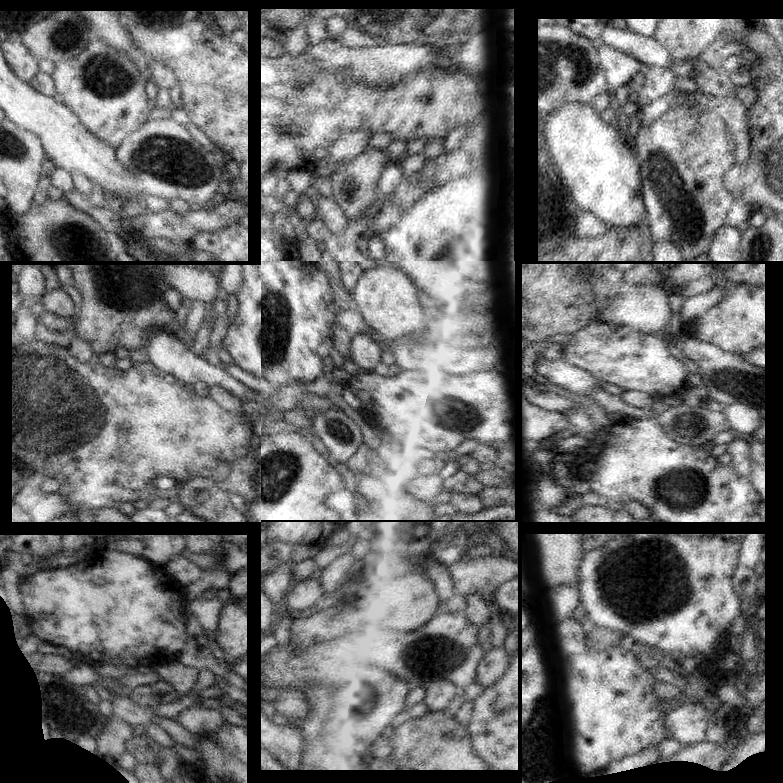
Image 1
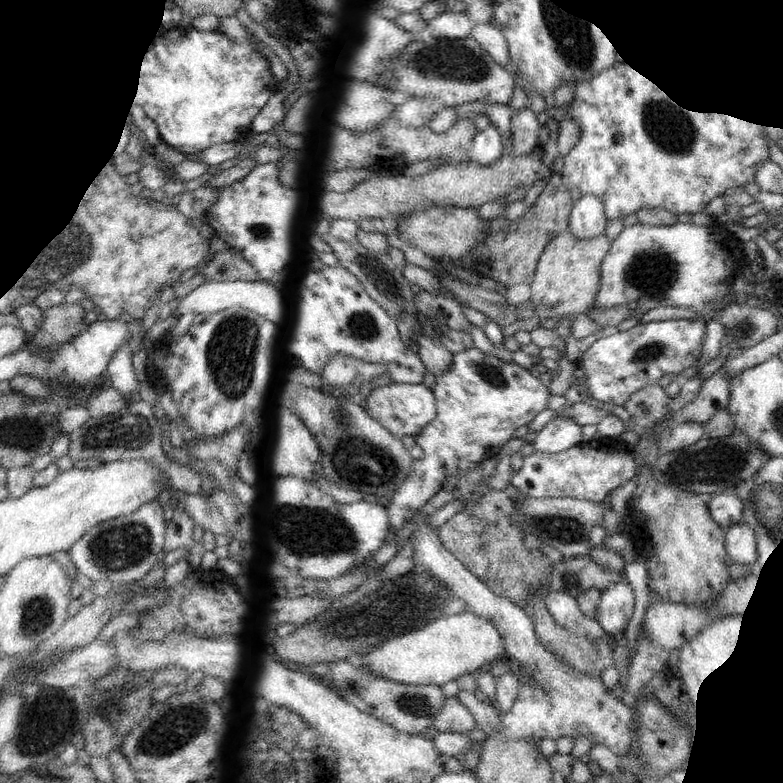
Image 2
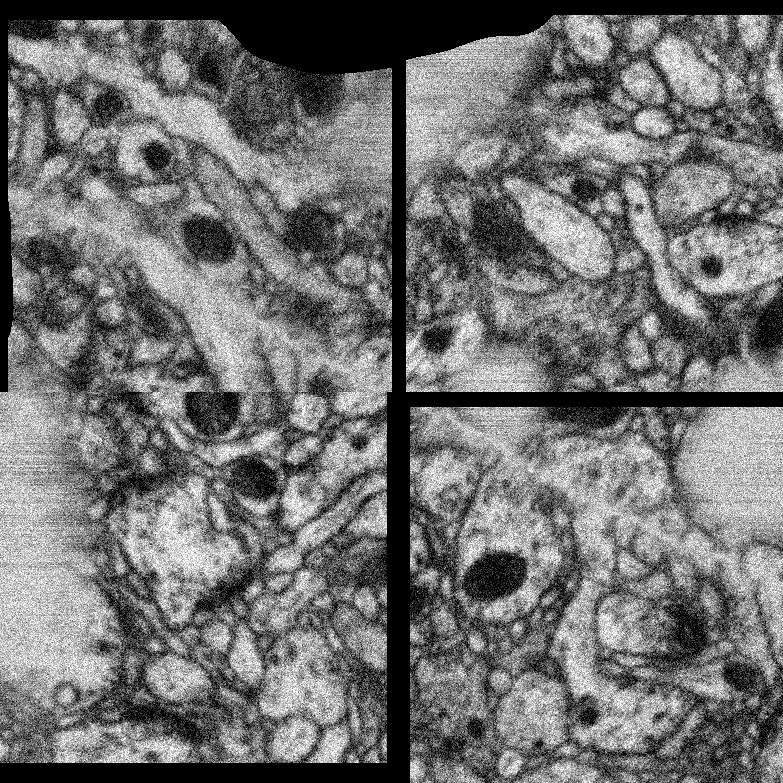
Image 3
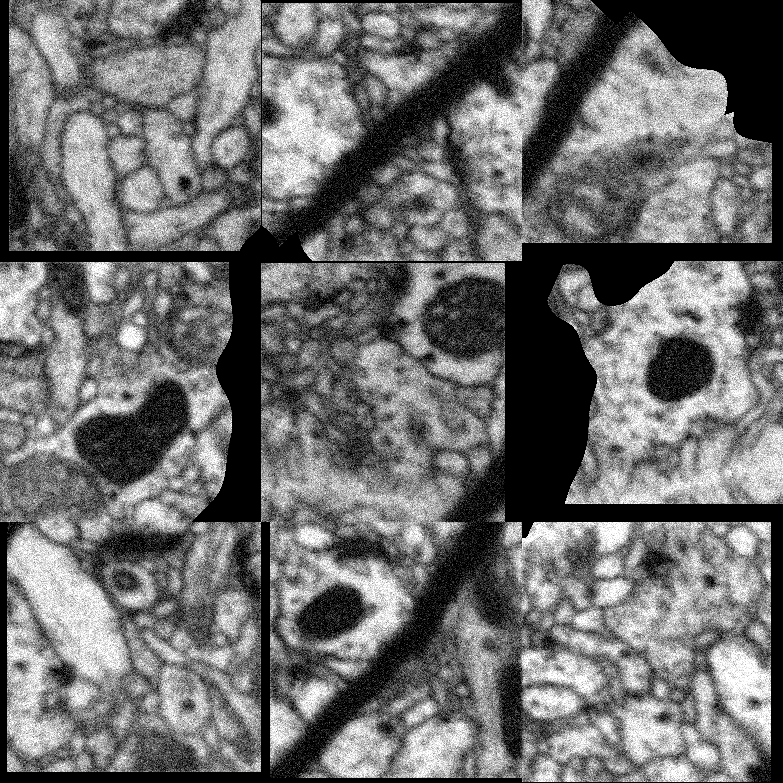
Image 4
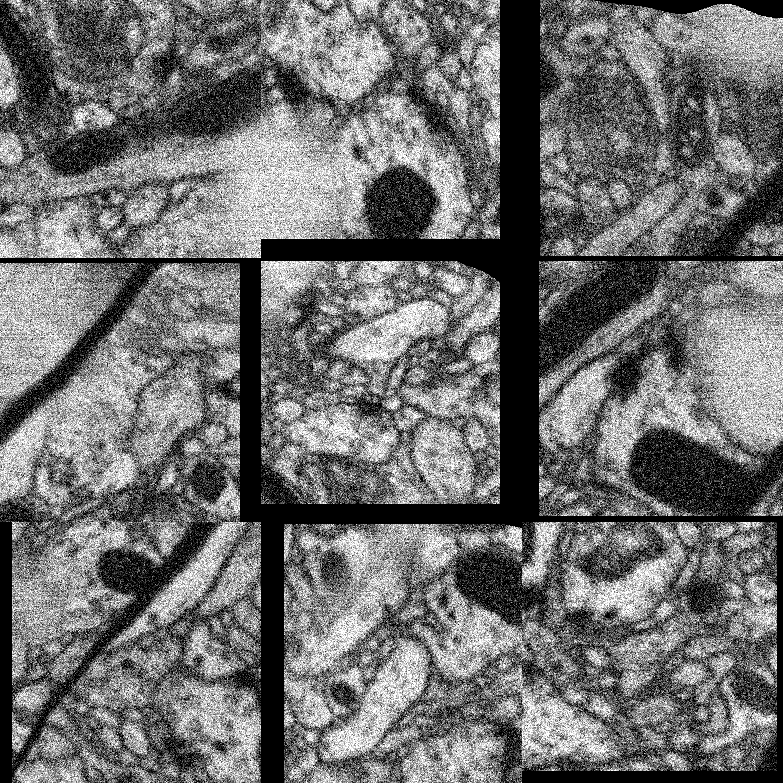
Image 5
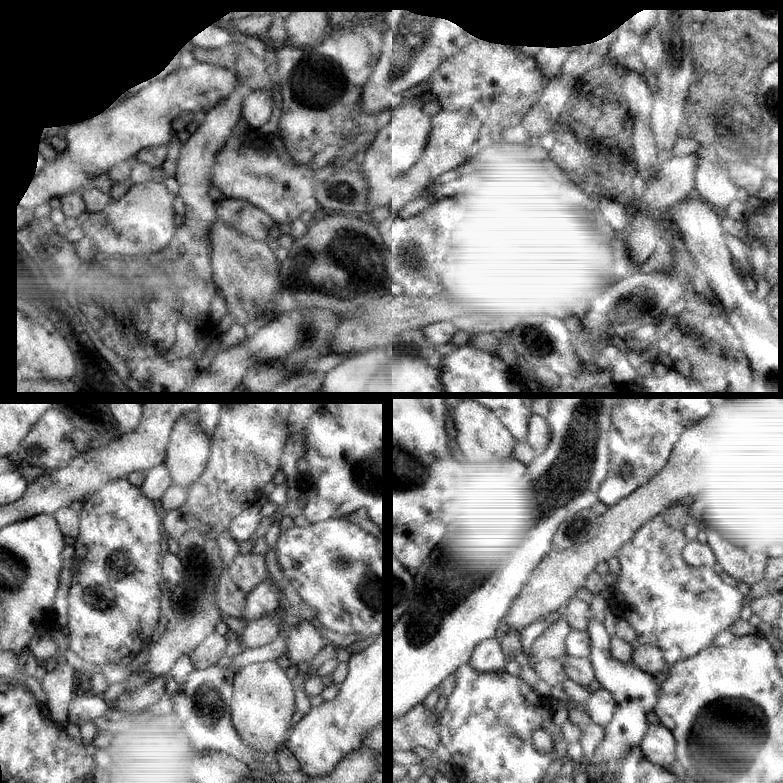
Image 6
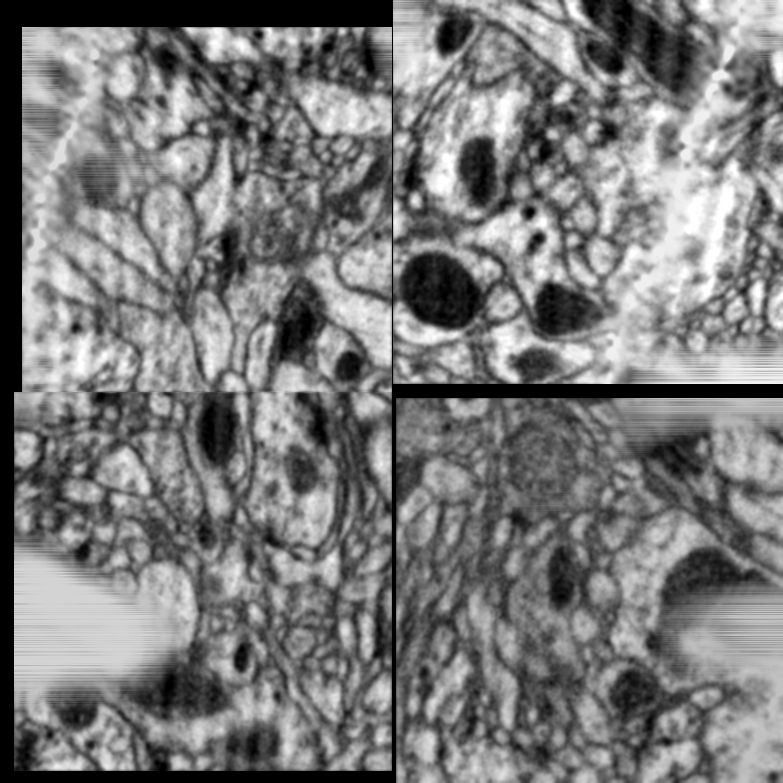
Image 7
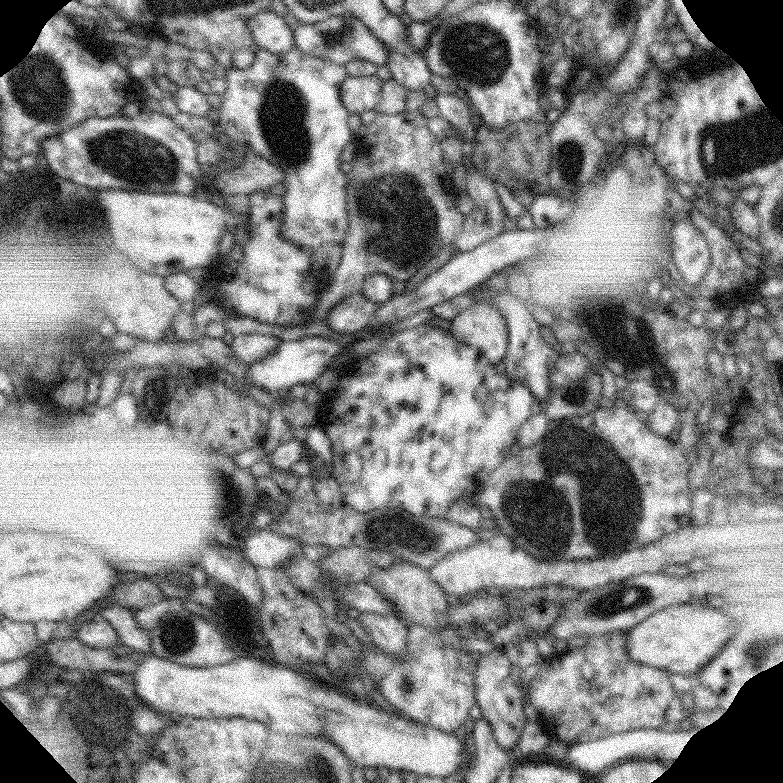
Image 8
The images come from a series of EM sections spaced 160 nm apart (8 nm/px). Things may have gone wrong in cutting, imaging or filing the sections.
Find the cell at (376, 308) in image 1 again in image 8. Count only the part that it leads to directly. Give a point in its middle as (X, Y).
(479, 325)

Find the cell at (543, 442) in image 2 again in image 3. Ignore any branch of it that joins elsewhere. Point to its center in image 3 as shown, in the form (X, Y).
(627, 717)

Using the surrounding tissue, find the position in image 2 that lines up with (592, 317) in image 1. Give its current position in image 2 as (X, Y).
(560, 518)

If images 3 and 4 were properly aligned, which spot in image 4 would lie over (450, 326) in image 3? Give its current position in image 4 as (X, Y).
(483, 737)

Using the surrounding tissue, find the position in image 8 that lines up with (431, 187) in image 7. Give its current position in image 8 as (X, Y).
(500, 28)

